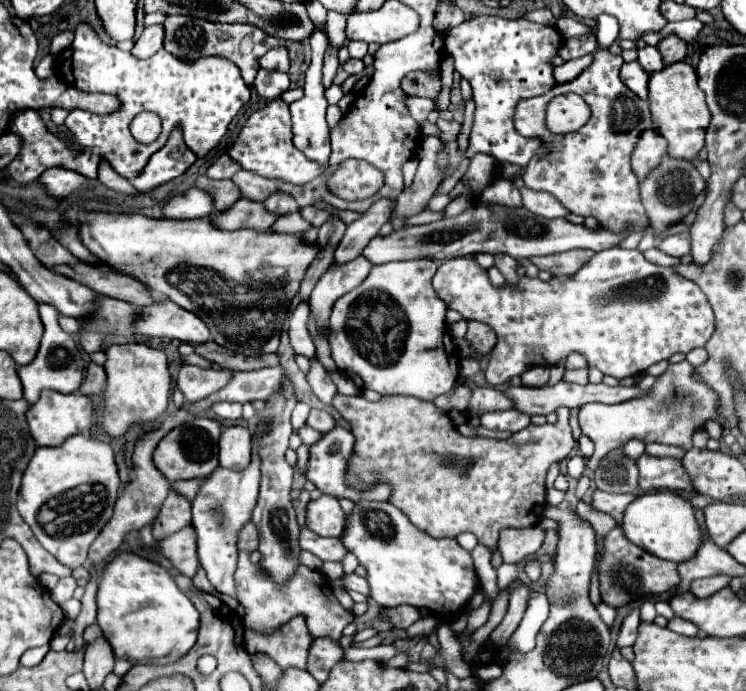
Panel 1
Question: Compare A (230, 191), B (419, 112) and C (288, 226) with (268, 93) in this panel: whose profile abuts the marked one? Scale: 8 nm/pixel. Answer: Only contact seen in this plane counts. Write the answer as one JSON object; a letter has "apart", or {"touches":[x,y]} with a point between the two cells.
{"A":"apart","B":"apart","C":"apart"}

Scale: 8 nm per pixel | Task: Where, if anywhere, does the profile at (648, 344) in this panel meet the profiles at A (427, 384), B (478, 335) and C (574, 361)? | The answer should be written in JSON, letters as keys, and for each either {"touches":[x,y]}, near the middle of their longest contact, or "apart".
{"A":{"touches":[434,288]},"B":{"touches":[491,328]},"C":{"touches":[581,354]}}

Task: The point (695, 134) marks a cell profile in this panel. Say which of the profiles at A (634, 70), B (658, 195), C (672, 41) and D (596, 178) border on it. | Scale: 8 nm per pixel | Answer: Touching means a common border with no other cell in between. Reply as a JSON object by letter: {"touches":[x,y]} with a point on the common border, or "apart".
{"A":{"touches":[648,86]},"B":{"touches":[678,158]},"C":{"touches":[674,62]},"D":{"touches":[650,113]}}

